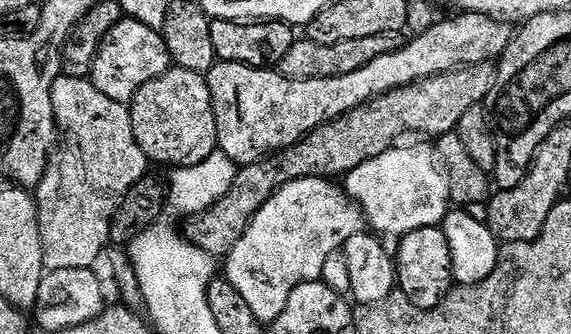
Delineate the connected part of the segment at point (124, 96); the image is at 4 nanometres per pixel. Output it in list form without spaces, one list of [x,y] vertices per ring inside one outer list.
[[[125,17],[110,29],[102,42],[90,66],[89,80],[109,99],[130,104],[140,86],[161,77],[172,65],[162,32]]]

